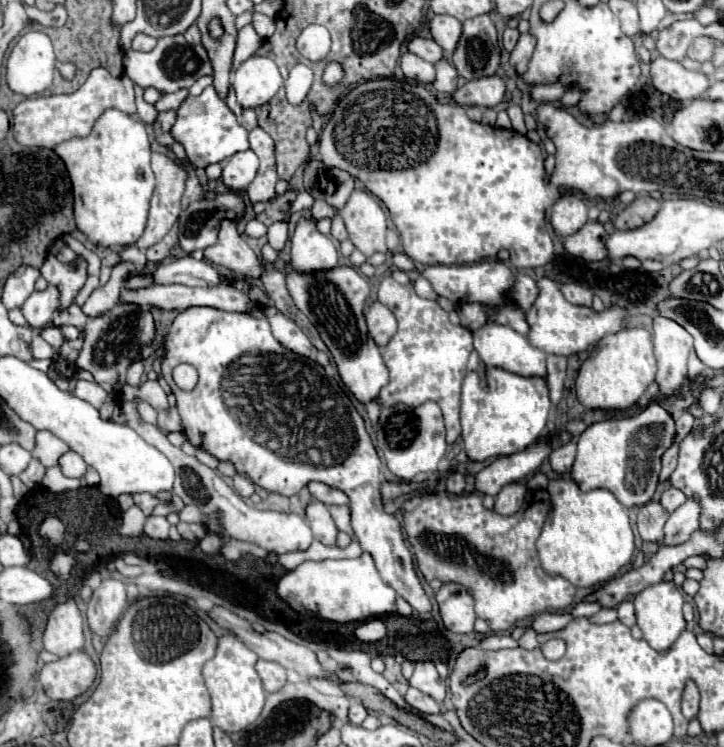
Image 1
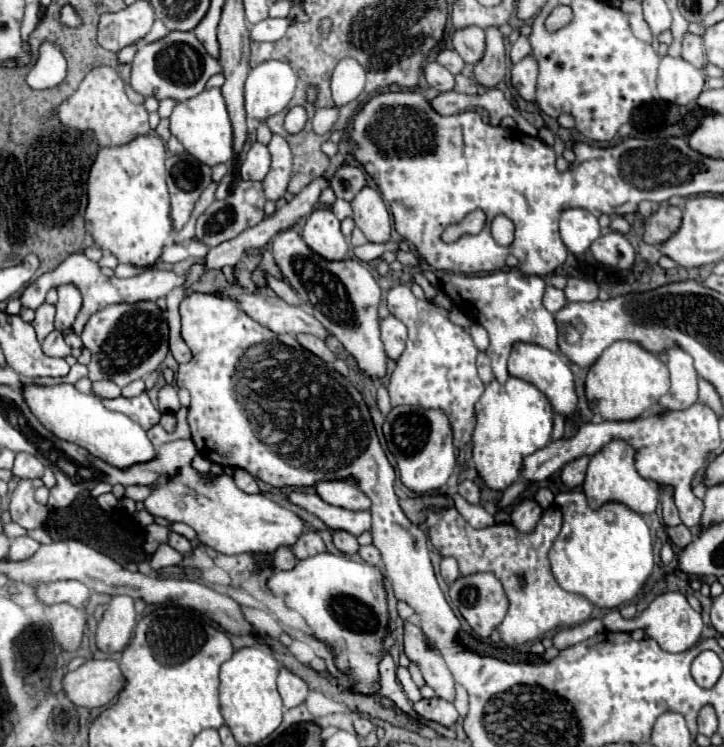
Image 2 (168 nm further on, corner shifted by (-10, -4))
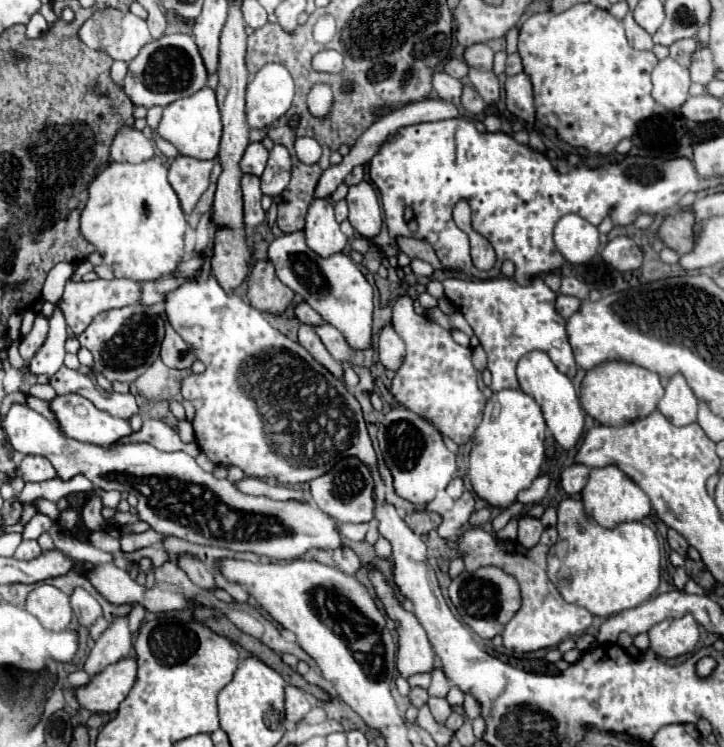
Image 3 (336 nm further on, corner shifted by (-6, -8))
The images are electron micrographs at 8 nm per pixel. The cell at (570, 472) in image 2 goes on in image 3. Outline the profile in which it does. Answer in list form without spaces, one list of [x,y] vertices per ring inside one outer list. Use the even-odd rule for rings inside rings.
[[[573,464],[573,466],[565,468],[565,470],[561,472],[561,486],[563,486],[563,490],[565,490],[569,496],[579,494],[579,492],[585,488],[585,484],[587,484],[589,472],[591,472],[591,468],[587,468],[587,466],[583,466],[583,464]]]

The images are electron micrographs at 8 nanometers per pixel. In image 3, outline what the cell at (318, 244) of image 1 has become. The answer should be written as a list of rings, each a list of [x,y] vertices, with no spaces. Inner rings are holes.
[[[315,198],[309,204],[305,236],[307,236],[307,246],[323,258],[337,254],[345,248],[347,236],[341,232],[335,220],[333,202],[329,198]]]

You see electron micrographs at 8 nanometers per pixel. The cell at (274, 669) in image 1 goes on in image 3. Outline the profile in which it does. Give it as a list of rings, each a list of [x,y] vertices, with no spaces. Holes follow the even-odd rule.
[[[295,686],[285,688],[285,716],[287,716],[287,720],[301,722],[311,708],[313,708],[311,698],[301,688],[295,688]]]

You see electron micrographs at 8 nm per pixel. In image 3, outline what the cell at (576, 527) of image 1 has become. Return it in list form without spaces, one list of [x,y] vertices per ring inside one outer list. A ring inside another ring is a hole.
[[[577,498],[561,500],[561,504],[557,506],[557,518],[559,542],[547,554],[547,574],[567,602],[583,606],[595,616],[607,618],[621,610],[643,604],[657,592],[661,582],[661,550],[659,540],[649,526],[645,526],[643,522],[627,522],[619,524],[615,530],[603,528],[595,520],[591,520],[591,516],[587,516],[581,500]]]

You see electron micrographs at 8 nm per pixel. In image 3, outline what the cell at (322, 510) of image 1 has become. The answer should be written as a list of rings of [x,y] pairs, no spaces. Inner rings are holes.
[[[349,546],[333,550],[333,560],[341,572],[347,572],[351,576],[355,576],[355,572],[361,568],[361,560],[357,558],[357,554]]]

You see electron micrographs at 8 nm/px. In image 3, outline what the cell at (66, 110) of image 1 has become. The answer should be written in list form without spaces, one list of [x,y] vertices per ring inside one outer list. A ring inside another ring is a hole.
[[[131,126],[121,128],[111,144],[111,160],[113,162],[139,164],[153,156],[155,156],[153,142],[149,138],[145,138],[141,130],[133,130]]]

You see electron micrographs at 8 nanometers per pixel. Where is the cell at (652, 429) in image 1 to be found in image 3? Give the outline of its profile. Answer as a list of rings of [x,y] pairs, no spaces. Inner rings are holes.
[[[605,466],[605,468],[593,468],[593,470],[591,470],[591,476],[589,476],[589,482],[587,482],[587,486],[583,488],[583,492],[579,492],[579,494],[573,494],[573,497],[568,497],[568,498],[575,498],[576,495],[580,496],[580,494],[581,498],[579,497],[579,499],[577,500],[581,500],[583,508],[585,506],[585,512],[587,512],[587,514],[589,514],[589,516],[591,516],[591,518],[593,518],[593,520],[597,522],[597,524],[601,524],[601,526],[605,526],[605,528],[615,528],[615,526],[619,526],[619,524],[623,524],[623,522],[633,522],[633,520],[643,520],[643,518],[645,518],[645,516],[649,516],[649,512],[651,512],[651,506],[649,506],[649,498],[647,498],[647,494],[645,494],[645,492],[643,492],[643,490],[641,490],[641,488],[639,488],[639,486],[637,486],[637,484],[635,484],[635,482],[633,482],[631,478],[629,478],[629,476],[625,476],[623,472],[619,472],[619,468],[615,468],[615,466]]]

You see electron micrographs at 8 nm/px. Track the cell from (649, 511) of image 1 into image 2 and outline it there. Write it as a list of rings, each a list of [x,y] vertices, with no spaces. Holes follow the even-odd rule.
[[[663,524],[663,532],[673,542],[673,546],[677,546],[677,548],[685,548],[693,540],[689,528],[683,524],[679,524],[679,526],[665,526]]]

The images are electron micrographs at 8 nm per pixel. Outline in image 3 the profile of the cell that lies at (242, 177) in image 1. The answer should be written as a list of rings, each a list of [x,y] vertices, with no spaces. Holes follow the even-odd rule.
[[[251,142],[243,154],[243,160],[241,160],[241,170],[245,174],[257,174],[261,176],[265,166],[267,166],[267,156],[269,152],[265,150],[263,142]]]

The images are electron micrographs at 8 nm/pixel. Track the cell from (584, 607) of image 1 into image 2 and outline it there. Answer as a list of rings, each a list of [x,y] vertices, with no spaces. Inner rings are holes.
[[[665,592],[665,594],[659,594],[643,612],[639,618],[633,618],[633,620],[625,620],[619,610],[609,610],[605,616],[603,616],[603,624],[607,630],[613,630],[613,632],[633,632],[635,628],[641,628],[645,630],[645,634],[649,638],[653,638],[663,650],[667,652],[685,652],[687,648],[695,646],[699,642],[699,636],[701,636],[701,630],[703,630],[703,620],[701,620],[701,614],[695,612],[685,594],[681,592]]]

